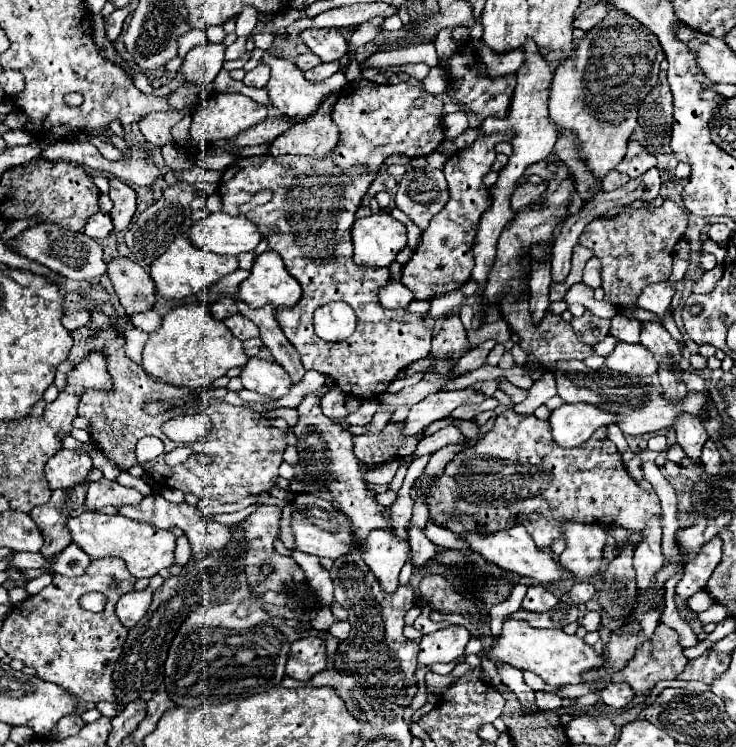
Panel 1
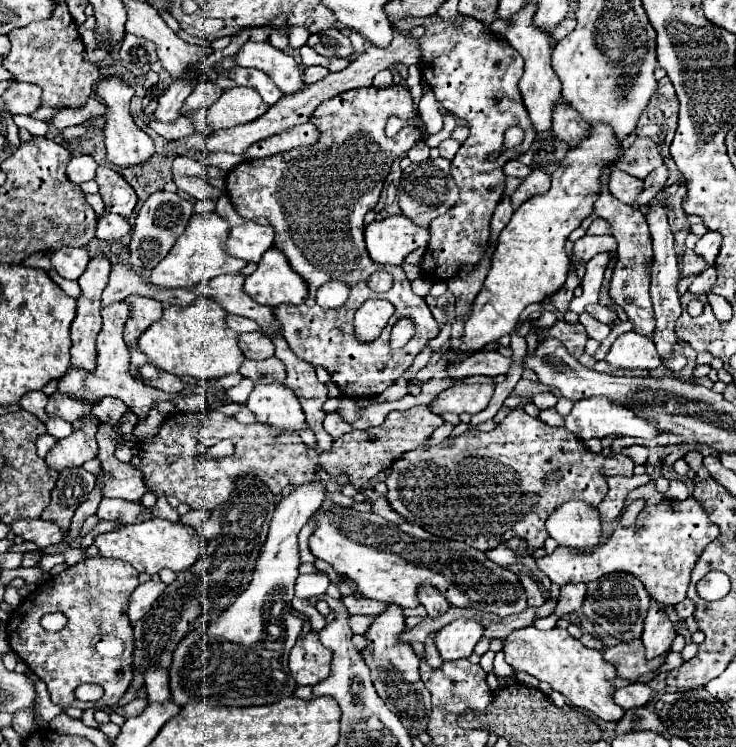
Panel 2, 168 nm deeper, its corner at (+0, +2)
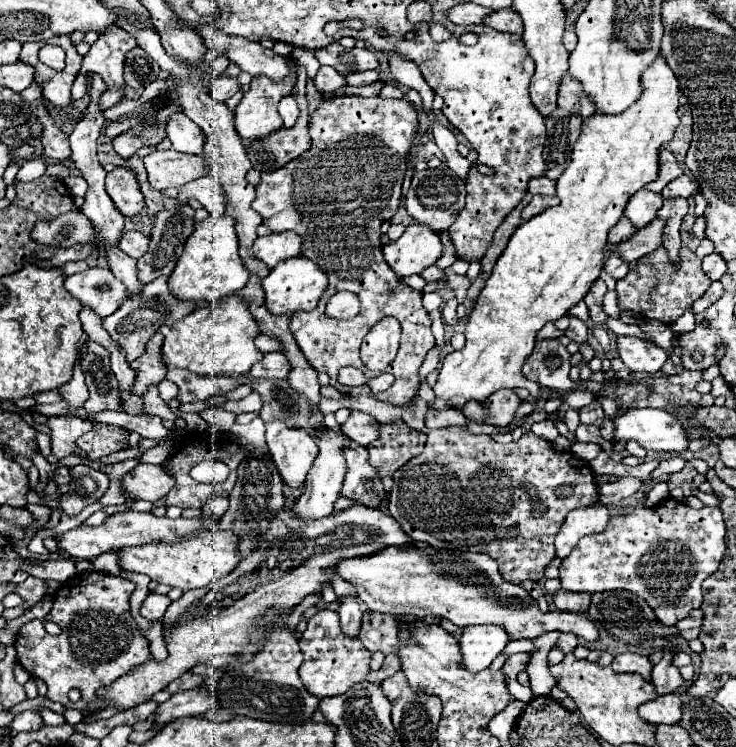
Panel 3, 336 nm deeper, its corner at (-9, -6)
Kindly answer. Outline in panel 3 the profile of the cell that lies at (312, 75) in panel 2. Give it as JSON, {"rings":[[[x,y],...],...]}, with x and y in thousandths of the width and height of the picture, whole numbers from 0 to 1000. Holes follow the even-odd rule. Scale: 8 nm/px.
{"rings":[[[435,90],[432,92],[432,100],[427,103],[427,114],[432,122],[457,122],[462,116],[470,114],[467,108],[467,100],[462,100],[457,92],[448,92],[448,90]]]}

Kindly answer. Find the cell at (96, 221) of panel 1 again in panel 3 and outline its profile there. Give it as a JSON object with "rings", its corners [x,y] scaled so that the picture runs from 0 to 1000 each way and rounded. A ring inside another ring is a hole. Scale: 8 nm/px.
{"rings":[[[174,309],[166,315],[163,328],[160,328],[171,341],[190,347],[201,336],[201,317],[188,312],[188,309]]]}

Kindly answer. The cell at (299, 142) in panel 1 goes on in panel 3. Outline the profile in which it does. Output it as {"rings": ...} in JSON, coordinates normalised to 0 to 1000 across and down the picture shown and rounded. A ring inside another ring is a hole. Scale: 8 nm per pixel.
{"rings":[[[408,149],[405,165],[397,173],[378,173],[359,186],[342,189],[334,199],[342,224],[351,229],[375,229],[418,202],[424,194],[418,181],[418,159],[421,149]]]}

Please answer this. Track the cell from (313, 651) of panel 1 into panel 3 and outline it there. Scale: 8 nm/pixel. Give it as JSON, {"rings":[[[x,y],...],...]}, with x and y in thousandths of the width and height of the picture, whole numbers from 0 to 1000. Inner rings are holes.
{"rings":[[[438,815],[424,829],[408,853],[408,869],[413,874],[413,888],[408,890],[408,909],[418,928],[427,933],[448,933],[470,928],[481,914],[492,912],[503,898],[503,871],[486,858],[467,853],[459,834],[459,821]]]}

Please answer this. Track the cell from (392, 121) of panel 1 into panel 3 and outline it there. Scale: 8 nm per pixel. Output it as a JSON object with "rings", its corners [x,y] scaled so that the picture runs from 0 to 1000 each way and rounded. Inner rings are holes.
{"rings":[[[454,130],[440,135],[421,157],[421,183],[424,197],[421,202],[410,205],[399,216],[389,218],[386,224],[356,232],[353,245],[348,248],[348,269],[342,277],[356,288],[356,299],[370,307],[370,312],[380,309],[399,309],[410,317],[410,341],[427,349],[446,371],[446,384],[440,395],[432,403],[432,411],[421,419],[399,419],[394,424],[394,443],[399,446],[399,454],[405,456],[413,478],[429,497],[440,497],[448,502],[448,515],[457,518],[462,526],[476,531],[489,529],[505,529],[514,537],[524,537],[533,542],[549,542],[554,539],[565,521],[568,521],[568,491],[573,489],[579,473],[592,462],[590,448],[584,440],[584,424],[582,416],[573,411],[573,392],[549,382],[541,368],[527,357],[527,352],[519,344],[516,333],[516,301],[522,296],[530,296],[543,274],[543,253],[546,240],[552,232],[552,207],[560,197],[560,189],[568,175],[568,151],[552,133],[519,133],[519,130]],[[527,387],[535,387],[535,398],[522,398]],[[454,390],[481,390],[489,398],[492,414],[489,419],[476,430],[451,430],[440,422],[443,403]],[[522,422],[535,422],[546,435],[546,451],[543,451],[543,467],[538,481],[524,491],[522,499],[533,499],[538,505],[533,521],[524,521],[519,526],[505,526],[500,515],[492,518],[473,518],[459,510],[459,497],[465,491],[484,491],[489,494],[497,507],[508,507],[516,502],[516,497],[500,497],[489,483],[489,459],[500,440],[516,430]]]}

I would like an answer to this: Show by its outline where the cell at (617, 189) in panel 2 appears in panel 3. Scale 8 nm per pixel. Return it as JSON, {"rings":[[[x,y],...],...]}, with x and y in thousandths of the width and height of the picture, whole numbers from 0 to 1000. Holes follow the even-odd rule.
{"rings":[[[870,253],[867,258],[861,258],[861,264],[856,264],[848,288],[859,296],[861,304],[875,304],[891,290],[891,282],[897,277],[899,277],[899,261],[897,258]]]}

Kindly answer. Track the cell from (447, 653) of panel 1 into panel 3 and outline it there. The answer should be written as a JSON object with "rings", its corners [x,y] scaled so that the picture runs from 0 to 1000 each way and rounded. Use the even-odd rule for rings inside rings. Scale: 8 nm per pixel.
{"rings":[[[639,837],[628,842],[622,861],[628,874],[628,893],[633,898],[649,901],[679,877],[690,861],[690,850],[677,837]]]}

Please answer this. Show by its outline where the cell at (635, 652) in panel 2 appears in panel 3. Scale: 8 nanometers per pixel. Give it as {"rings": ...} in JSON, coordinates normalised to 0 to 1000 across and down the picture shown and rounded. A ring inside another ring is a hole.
{"rings":[[[842,874],[832,885],[832,896],[837,901],[867,901],[875,909],[883,909],[886,888],[880,885],[878,877],[870,877],[870,874]]]}

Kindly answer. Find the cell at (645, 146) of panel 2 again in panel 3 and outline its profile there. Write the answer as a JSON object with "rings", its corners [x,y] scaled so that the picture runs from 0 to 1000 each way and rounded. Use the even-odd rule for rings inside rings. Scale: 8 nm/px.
{"rings":[[[899,199],[897,202],[897,229],[894,229],[894,237],[891,237],[891,242],[886,242],[878,250],[883,256],[889,256],[889,258],[897,258],[902,253],[902,248],[910,245],[913,240],[918,240],[921,234],[927,234],[927,224],[921,221],[921,216],[916,213],[916,207],[908,199]]]}

